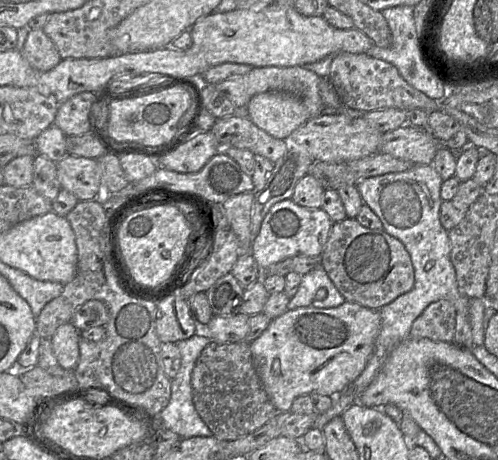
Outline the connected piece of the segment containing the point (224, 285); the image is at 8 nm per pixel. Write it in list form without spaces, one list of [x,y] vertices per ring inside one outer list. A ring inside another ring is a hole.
[[[231,273],[219,278],[206,292],[213,316],[237,312],[243,300],[243,294],[243,287]]]

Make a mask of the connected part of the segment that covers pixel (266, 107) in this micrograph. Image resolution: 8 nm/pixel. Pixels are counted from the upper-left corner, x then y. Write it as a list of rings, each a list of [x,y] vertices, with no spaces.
[[[283,91],[256,94],[247,108],[248,117],[257,127],[283,140],[287,140],[293,131],[310,119],[302,99]]]

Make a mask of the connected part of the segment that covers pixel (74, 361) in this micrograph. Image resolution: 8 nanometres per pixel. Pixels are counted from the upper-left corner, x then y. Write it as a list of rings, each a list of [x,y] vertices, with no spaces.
[[[71,322],[60,325],[51,337],[53,353],[59,365],[74,370],[79,361],[80,331]]]

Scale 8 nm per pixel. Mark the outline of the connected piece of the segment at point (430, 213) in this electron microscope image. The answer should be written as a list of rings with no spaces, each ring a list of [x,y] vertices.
[[[413,165],[407,171],[369,177],[356,184],[363,203],[380,219],[383,230],[404,245],[411,258],[415,282],[409,292],[379,309],[381,329],[365,369],[348,388],[335,396],[330,409],[318,415],[314,428],[322,430],[330,420],[341,416],[350,405],[357,402],[358,394],[374,380],[390,351],[409,337],[413,322],[428,305],[438,300],[448,300],[454,305],[465,297],[458,288],[455,269],[450,260],[448,231],[440,223],[443,202],[440,189],[443,181],[433,165]]]

